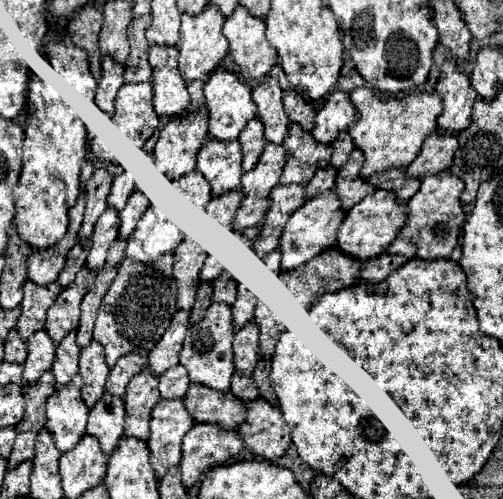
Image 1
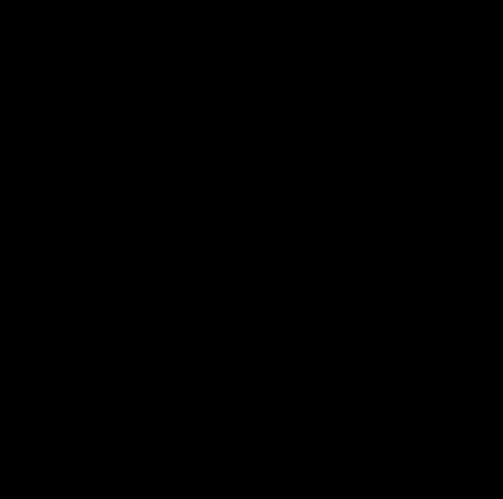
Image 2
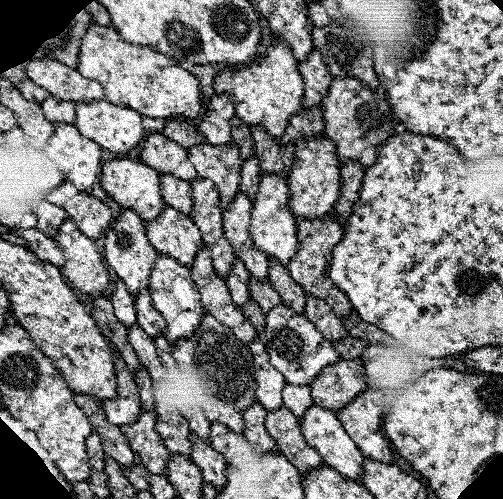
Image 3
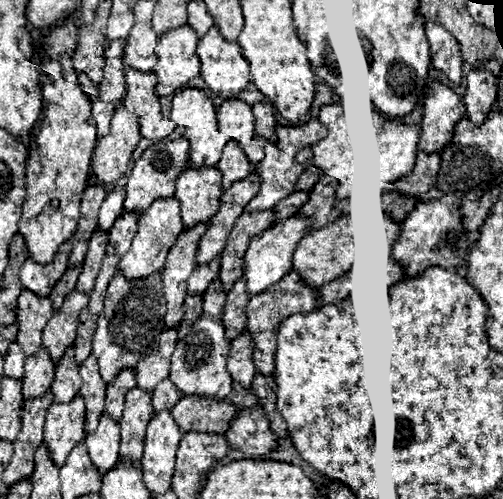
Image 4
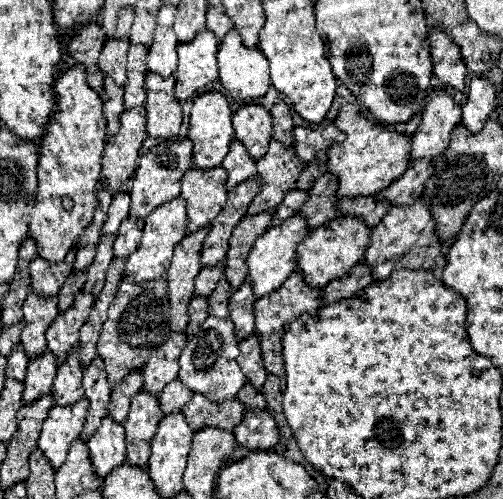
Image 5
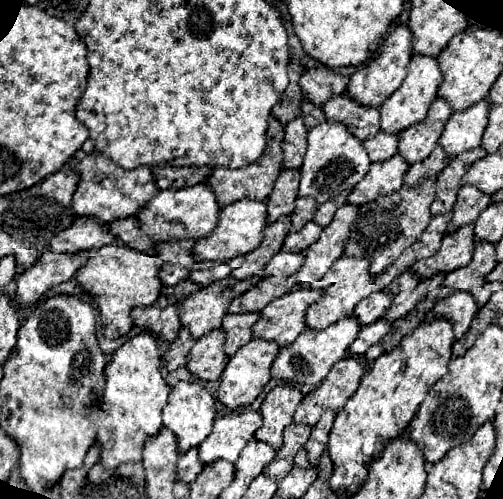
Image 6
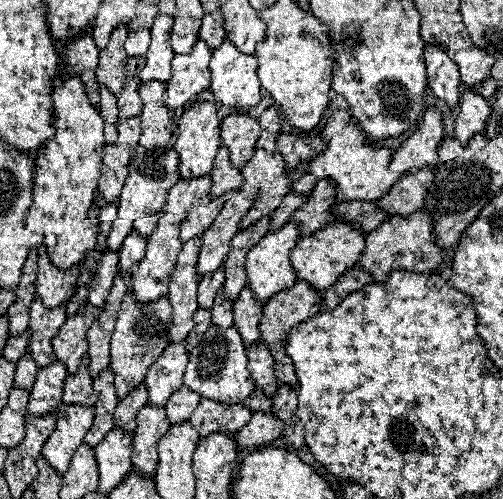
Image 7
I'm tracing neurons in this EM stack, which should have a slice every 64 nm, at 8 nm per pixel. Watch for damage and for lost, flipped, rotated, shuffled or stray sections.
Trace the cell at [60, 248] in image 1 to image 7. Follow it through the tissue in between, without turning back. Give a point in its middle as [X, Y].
[55, 286]

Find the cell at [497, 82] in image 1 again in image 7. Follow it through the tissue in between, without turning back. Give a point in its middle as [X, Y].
[474, 111]

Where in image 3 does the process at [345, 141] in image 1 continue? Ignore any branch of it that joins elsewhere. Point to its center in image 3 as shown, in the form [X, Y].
[241, 136]

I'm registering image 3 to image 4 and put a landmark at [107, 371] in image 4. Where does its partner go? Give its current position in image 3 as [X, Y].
[238, 430]

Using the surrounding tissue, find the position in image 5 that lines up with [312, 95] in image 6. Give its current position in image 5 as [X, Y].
[258, 417]

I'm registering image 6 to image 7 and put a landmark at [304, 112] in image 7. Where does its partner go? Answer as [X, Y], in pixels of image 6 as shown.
[142, 349]

